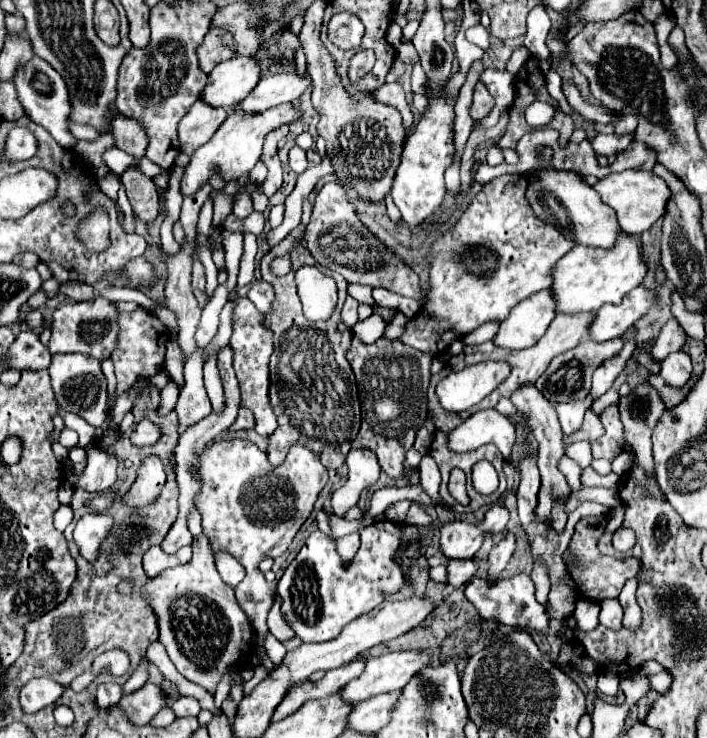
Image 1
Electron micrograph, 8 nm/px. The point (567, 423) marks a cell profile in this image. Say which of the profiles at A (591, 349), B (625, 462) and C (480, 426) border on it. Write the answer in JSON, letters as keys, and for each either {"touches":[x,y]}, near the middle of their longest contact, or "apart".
{"A":{"touches":[570,400]},"B":"apart","C":"apart"}

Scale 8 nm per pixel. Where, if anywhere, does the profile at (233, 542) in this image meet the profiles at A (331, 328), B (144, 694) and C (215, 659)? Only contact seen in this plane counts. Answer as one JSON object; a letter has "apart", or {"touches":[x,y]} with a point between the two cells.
{"A":{"touches":[287,453]},"B":"apart","C":{"touches":[246,615]}}

